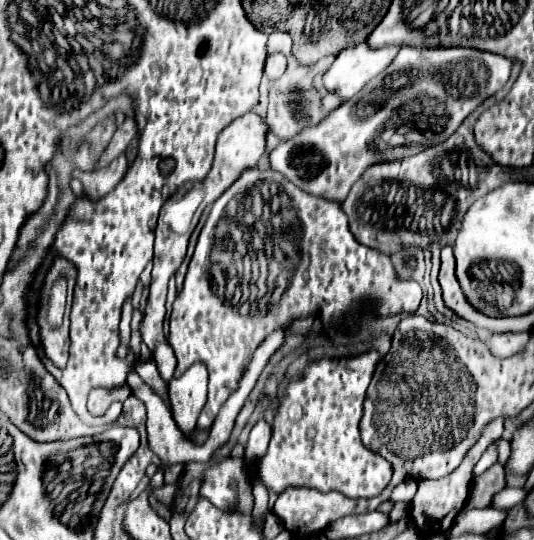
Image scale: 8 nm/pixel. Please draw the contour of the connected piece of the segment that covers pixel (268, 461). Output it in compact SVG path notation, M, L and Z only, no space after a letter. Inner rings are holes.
M369 350L353 358L337 358L337 360L321 358L317 362L307 364L297 378L289 380L275 408L273 436L269 442L269 450L263 458L257 460L253 468L253 476L256 476L267 490L275 490L275 494L281 494L283 490L291 486L301 486L301 488L317 488L321 492L337 490L349 498L373 498L381 494L381 490L391 480L393 468L385 458L369 452L359 438L359 421L363 416L363 401L379 360L381 356L377 350Z

